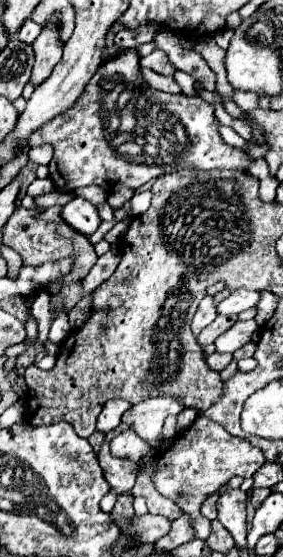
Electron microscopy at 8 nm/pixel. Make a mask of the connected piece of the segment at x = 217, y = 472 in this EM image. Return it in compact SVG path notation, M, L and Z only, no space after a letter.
M198 416L190 428L180 432L172 446L166 450L158 450L154 456L154 474L152 482L156 490L174 500L184 514L190 516L190 526L194 528L194 538L206 540L210 536L210 522L200 514L202 502L220 490L230 478L242 476L252 478L254 472L266 462L260 448L252 446L246 440L230 436L220 424L210 422L208 418Z

